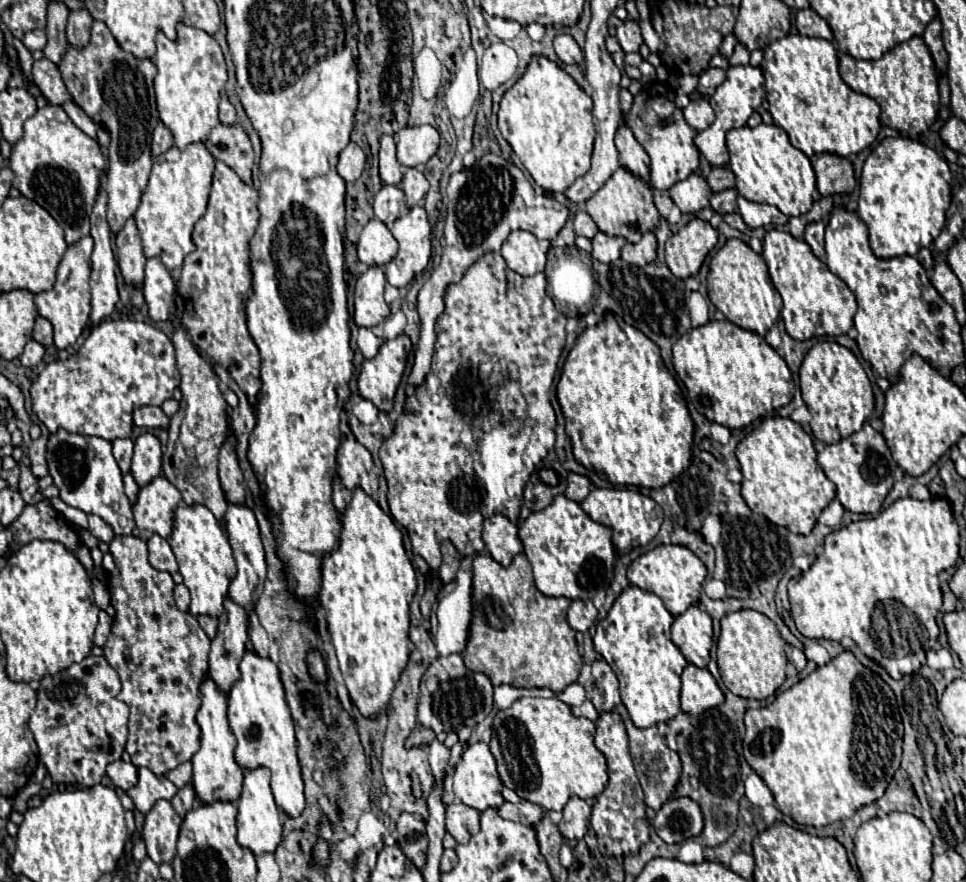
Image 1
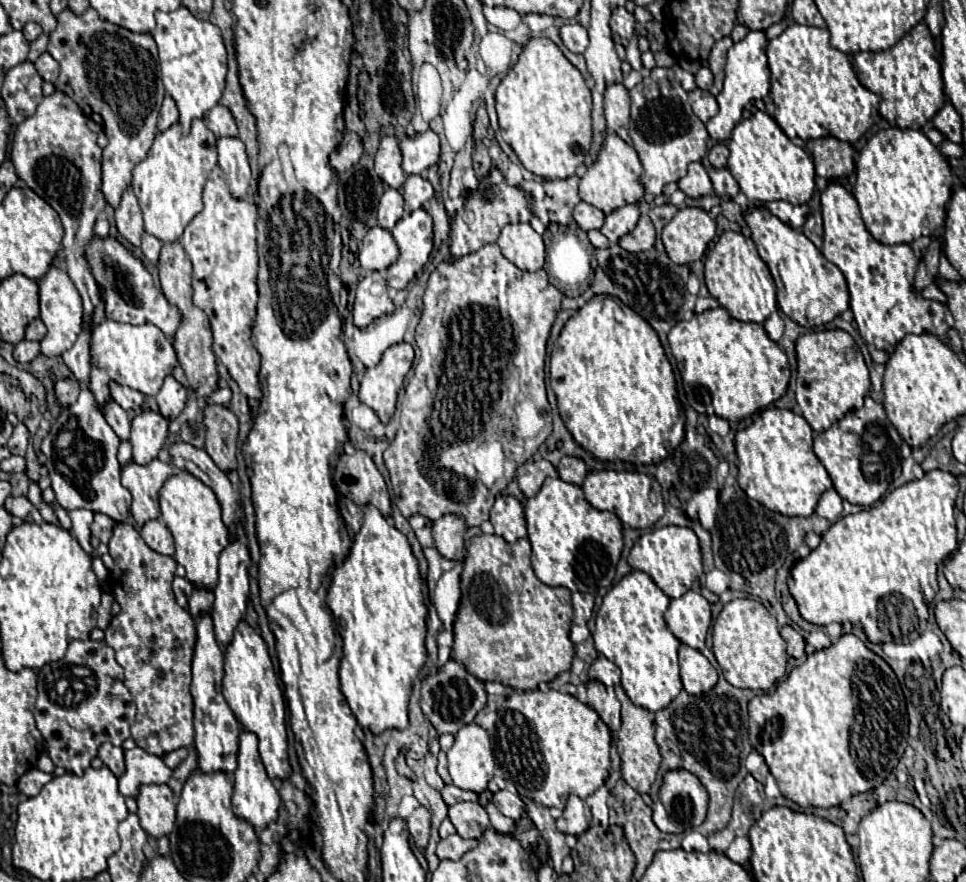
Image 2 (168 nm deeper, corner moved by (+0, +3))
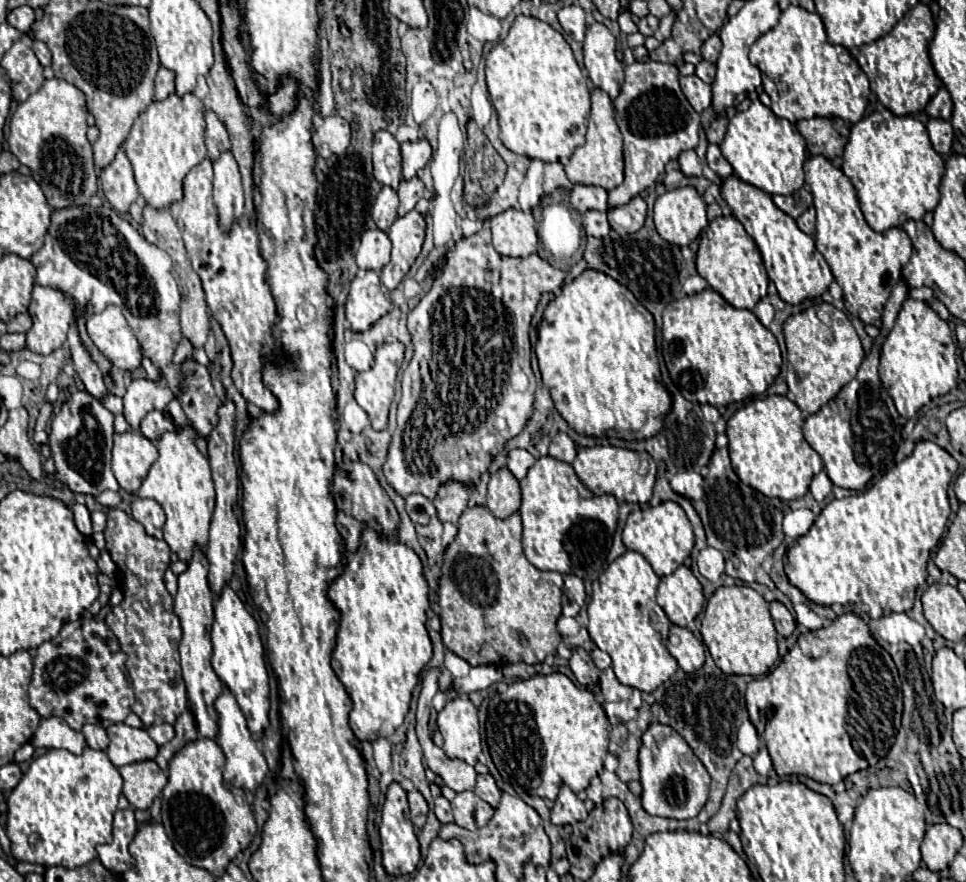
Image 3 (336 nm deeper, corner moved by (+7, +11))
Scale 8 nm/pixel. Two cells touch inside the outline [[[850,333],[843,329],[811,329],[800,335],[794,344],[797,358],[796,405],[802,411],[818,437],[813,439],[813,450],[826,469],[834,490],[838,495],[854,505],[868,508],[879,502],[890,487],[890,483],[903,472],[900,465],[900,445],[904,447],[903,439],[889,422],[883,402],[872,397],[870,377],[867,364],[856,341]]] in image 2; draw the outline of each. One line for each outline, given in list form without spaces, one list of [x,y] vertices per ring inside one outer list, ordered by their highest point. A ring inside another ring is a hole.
[[[811,329],[810,332],[800,335],[794,344],[797,358],[797,376],[796,376],[796,405],[802,411],[804,419],[808,421],[810,427],[816,433],[826,431],[832,424],[843,419],[848,411],[860,409],[864,405],[864,399],[867,394],[872,393],[870,377],[867,364],[862,356],[856,341],[852,339],[850,333],[843,329]]]
[[[869,393],[860,409],[850,410],[826,431],[813,439],[813,450],[826,469],[834,490],[838,495],[854,505],[868,508],[879,502],[890,487],[890,483],[903,472],[900,465],[900,445],[903,439],[889,422],[883,402],[872,399]]]

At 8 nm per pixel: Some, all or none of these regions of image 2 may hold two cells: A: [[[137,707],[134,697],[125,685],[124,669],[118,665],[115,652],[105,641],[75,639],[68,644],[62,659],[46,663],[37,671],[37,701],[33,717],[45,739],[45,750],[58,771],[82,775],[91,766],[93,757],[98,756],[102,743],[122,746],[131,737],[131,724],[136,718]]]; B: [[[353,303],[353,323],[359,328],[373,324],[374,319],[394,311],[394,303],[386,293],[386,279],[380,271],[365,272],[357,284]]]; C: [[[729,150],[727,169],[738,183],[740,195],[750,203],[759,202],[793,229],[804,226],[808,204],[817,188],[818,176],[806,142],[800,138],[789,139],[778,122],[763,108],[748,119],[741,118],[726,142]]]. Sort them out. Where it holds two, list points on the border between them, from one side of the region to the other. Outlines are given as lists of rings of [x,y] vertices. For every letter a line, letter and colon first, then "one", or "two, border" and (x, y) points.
A: one
B: one
C: two, border (760, 203), (780, 199), (802, 205)

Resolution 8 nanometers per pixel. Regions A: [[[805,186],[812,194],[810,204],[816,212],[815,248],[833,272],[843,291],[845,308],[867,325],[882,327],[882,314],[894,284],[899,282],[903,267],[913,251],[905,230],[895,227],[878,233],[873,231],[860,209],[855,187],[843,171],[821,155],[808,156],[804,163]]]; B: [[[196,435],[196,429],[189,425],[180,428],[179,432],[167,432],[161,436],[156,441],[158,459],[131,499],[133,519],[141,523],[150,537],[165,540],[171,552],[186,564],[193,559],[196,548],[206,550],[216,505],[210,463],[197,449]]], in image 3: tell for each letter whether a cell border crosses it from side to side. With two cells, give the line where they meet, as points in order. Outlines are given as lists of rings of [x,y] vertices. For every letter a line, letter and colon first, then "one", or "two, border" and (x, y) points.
A: one
B: two, border (135, 497), (152, 498), (160, 506), (165, 516), (161, 530), (164, 539)

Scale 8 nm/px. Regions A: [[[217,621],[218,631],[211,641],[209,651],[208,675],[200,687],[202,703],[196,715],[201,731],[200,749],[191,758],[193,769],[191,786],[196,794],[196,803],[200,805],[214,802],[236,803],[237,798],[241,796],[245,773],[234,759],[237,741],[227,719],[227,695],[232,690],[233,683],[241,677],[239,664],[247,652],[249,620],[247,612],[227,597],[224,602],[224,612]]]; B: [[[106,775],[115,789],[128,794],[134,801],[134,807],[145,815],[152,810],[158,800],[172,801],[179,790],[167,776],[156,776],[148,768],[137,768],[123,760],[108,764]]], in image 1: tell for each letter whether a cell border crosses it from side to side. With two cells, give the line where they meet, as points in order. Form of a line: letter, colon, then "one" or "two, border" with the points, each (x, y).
A: two, border (209, 674), (215, 685), (227, 694)
B: two, border (138, 768), (135, 784), (124, 791)

